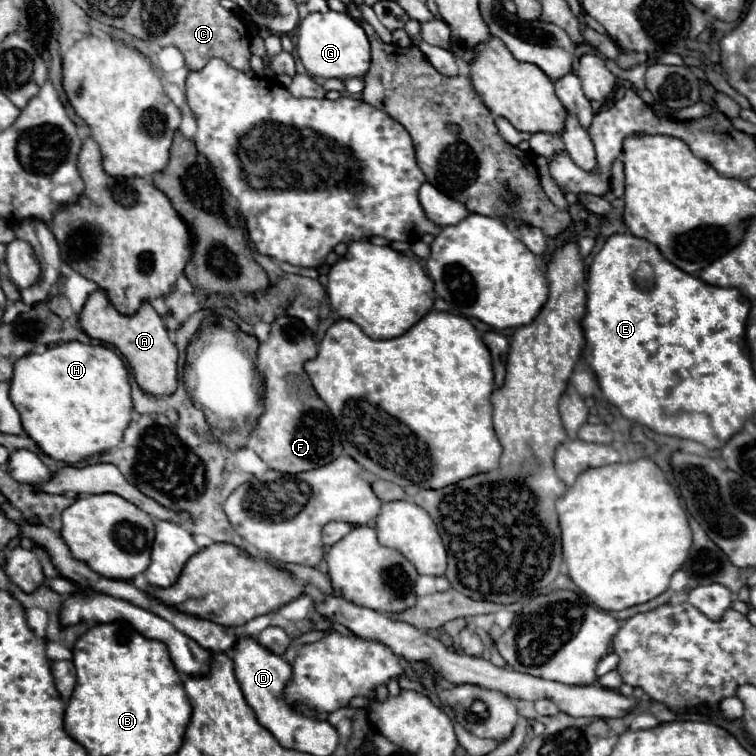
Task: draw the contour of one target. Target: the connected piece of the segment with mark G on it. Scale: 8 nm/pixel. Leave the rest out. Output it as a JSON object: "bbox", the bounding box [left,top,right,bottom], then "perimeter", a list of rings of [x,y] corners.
{"bbox":[298,13,370,81],"perimeter":[[[310,13],[298,25],[298,57],[302,59],[306,71],[314,77],[330,79],[338,77],[342,81],[352,77],[364,77],[370,67],[370,43],[364,29],[346,13]]]}

